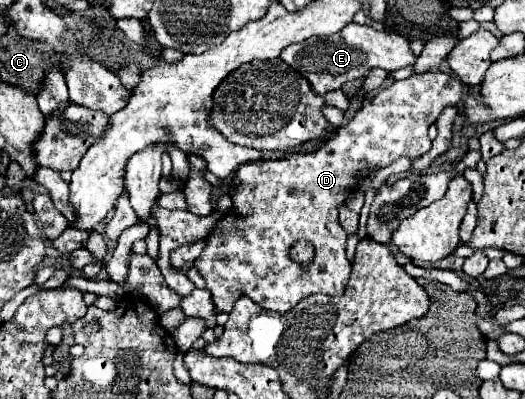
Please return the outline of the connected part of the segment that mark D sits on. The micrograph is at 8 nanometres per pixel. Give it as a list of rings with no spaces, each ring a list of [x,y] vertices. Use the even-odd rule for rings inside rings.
[[[428,71],[424,75],[412,75],[404,81],[394,81],[386,89],[378,91],[378,95],[370,103],[364,103],[350,123],[338,127],[336,135],[328,139],[318,151],[292,155],[286,159],[260,159],[242,165],[236,171],[230,189],[234,203],[232,209],[212,229],[204,253],[194,261],[194,267],[198,267],[200,275],[206,281],[206,289],[212,291],[216,309],[230,313],[236,299],[240,295],[248,295],[264,309],[286,313],[308,295],[342,295],[348,285],[352,263],[346,257],[348,235],[338,221],[338,207],[350,193],[356,191],[356,185],[364,173],[364,165],[370,163],[386,167],[400,157],[416,159],[426,153],[432,145],[428,139],[428,127],[440,117],[444,107],[458,105],[460,97],[462,81],[448,73]],[[296,241],[308,241],[314,247],[314,259],[308,263],[308,267],[302,267],[290,257],[290,247]]]

